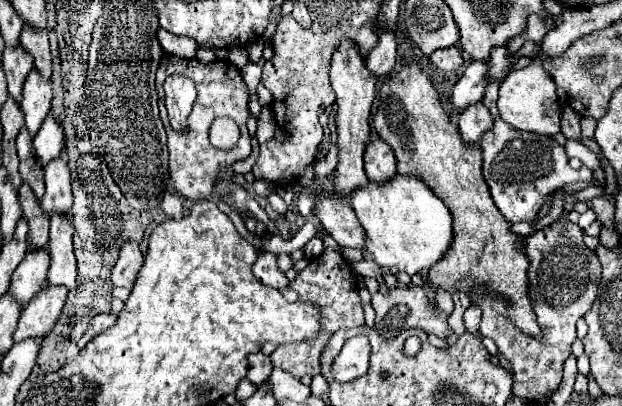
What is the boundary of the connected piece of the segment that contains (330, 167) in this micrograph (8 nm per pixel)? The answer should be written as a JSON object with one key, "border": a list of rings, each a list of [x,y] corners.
{"border":[[[318,160],[316,164],[314,164],[314,176],[316,178],[326,178],[326,176],[330,176],[334,172],[334,162],[330,162],[330,160]]]}

